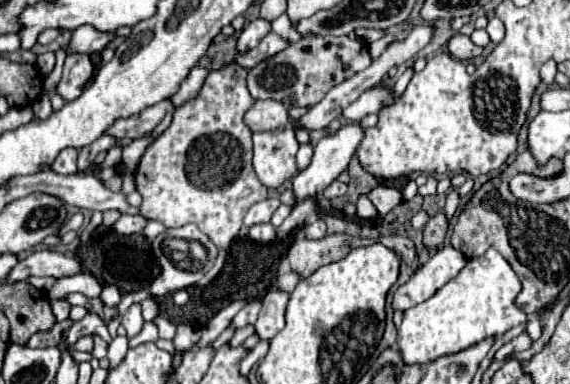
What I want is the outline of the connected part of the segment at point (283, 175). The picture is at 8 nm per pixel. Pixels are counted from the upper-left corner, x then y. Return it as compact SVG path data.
M290 126L276 132L256 132L254 136L254 172L258 180L278 190L286 180L298 174L298 140Z

